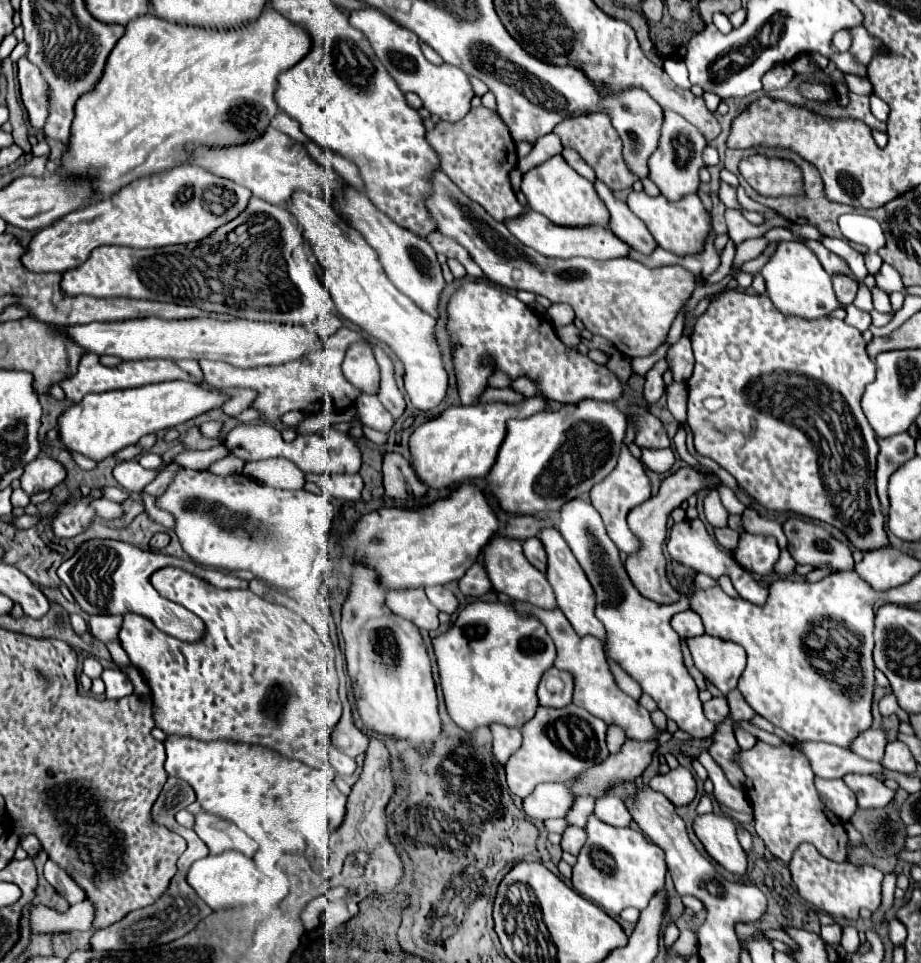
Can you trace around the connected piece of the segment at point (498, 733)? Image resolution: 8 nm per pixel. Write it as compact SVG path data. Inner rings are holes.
M499 723L491 725L493 733L493 755L499 759L499 763L505 765L505 761L521 747L521 733L515 727L505 727Z

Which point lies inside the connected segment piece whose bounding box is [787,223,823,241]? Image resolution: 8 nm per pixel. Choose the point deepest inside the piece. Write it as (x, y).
(807, 231)

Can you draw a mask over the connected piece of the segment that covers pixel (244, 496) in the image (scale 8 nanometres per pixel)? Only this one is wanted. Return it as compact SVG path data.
M179 469L169 483L167 491L155 499L155 505L175 517L175 535L179 537L183 549L201 565L239 571L247 569L257 579L267 581L279 589L293 589L307 579L313 567L313 553L317 543L329 541L329 531L333 523L333 505L323 497L299 491L283 491L261 485L245 475L217 477L209 471Z

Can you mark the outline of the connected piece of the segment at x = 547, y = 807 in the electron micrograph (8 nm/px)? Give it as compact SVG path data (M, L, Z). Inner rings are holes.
M543 783L537 785L535 791L523 799L525 813L531 819L551 819L565 817L575 803L575 793L565 783Z

